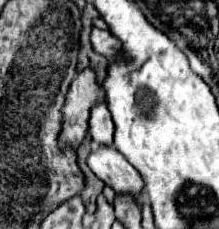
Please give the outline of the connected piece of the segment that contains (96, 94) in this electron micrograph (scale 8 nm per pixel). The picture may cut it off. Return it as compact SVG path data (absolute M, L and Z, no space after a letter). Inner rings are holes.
M92 66L84 68L78 72L78 76L74 78L66 104L64 104L64 130L60 134L60 146L70 146L76 148L86 130L88 130L88 118L90 118L90 110L98 104L98 102L106 102L106 94L102 90L102 86L96 82L96 72Z

